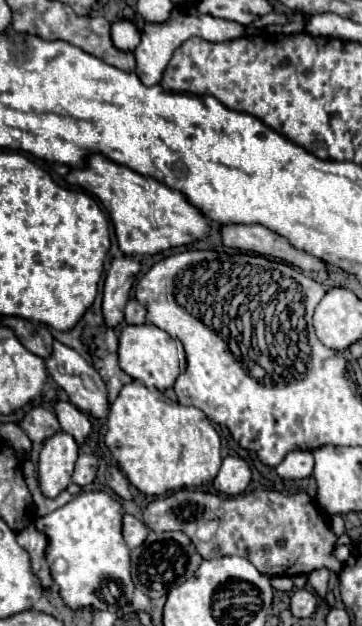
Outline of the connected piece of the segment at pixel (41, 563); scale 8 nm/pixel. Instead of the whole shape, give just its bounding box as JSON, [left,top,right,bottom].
[16,524,54,590]

